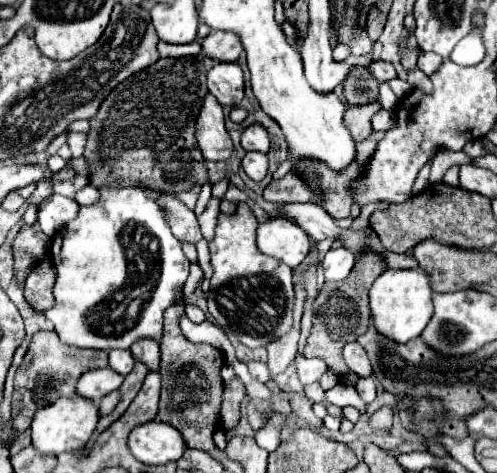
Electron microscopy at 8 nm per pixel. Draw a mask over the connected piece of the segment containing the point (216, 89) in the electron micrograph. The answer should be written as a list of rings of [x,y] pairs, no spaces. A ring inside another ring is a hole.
[[[217,63],[207,73],[209,93],[225,107],[237,107],[243,99],[243,71],[237,63]]]

